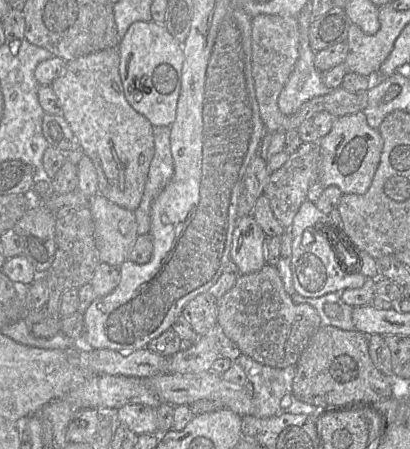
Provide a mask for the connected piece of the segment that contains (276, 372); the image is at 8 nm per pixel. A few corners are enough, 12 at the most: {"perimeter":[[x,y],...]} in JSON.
{"perimeter":[[242,353],[236,362],[253,387],[258,418],[304,414],[324,407],[294,396],[296,365],[273,368]]}

